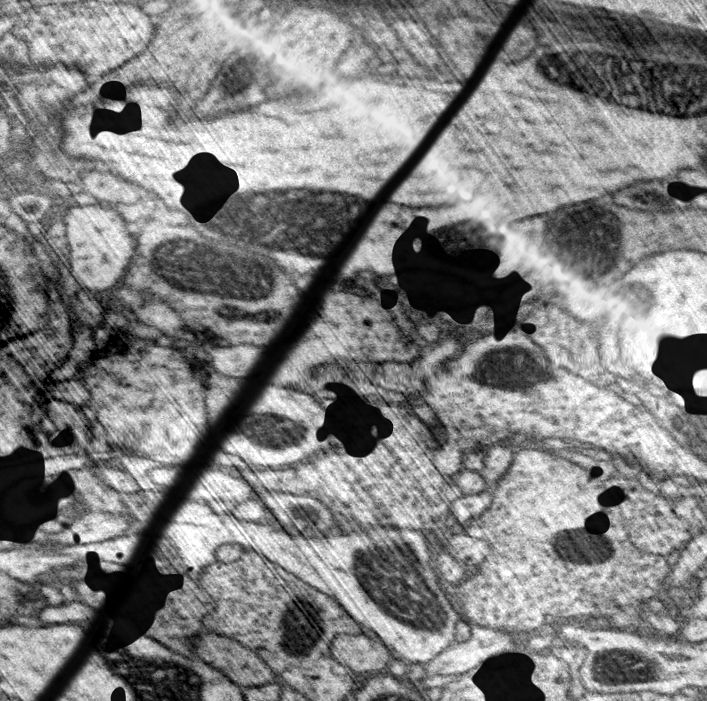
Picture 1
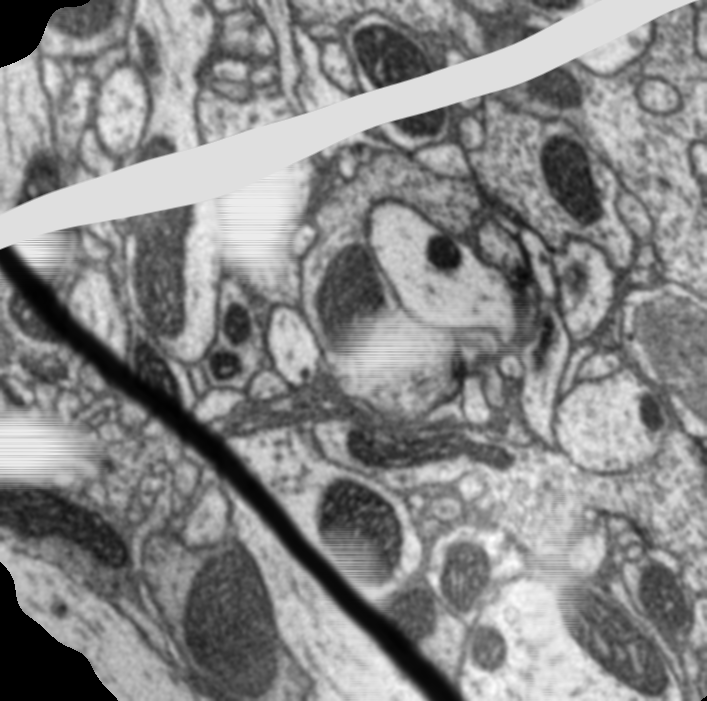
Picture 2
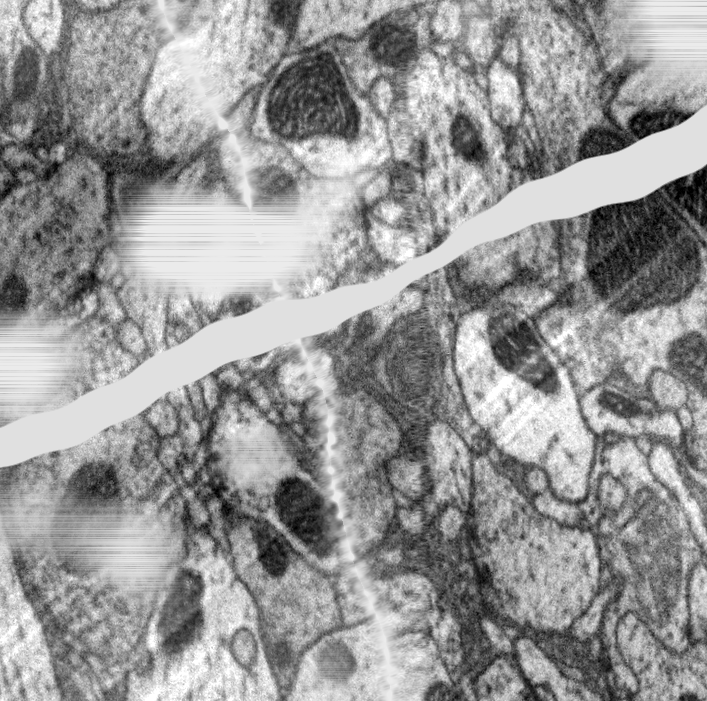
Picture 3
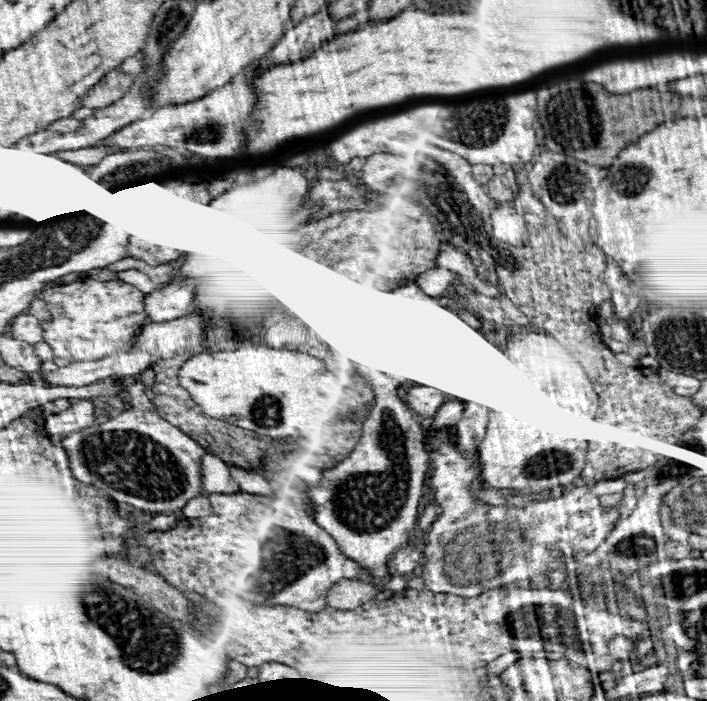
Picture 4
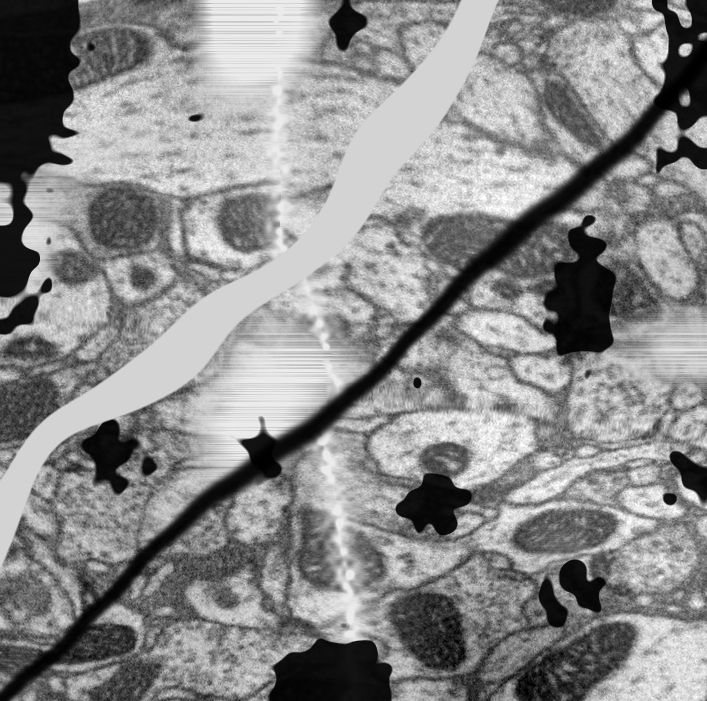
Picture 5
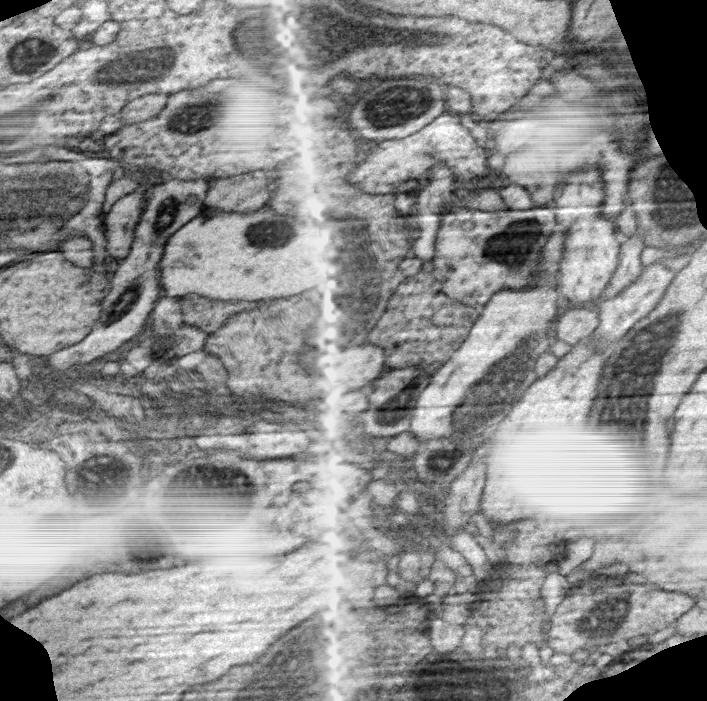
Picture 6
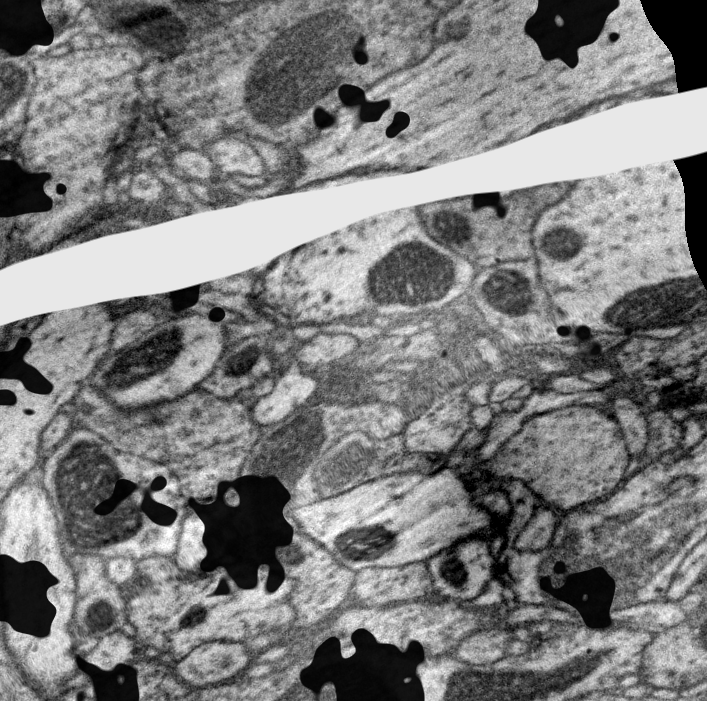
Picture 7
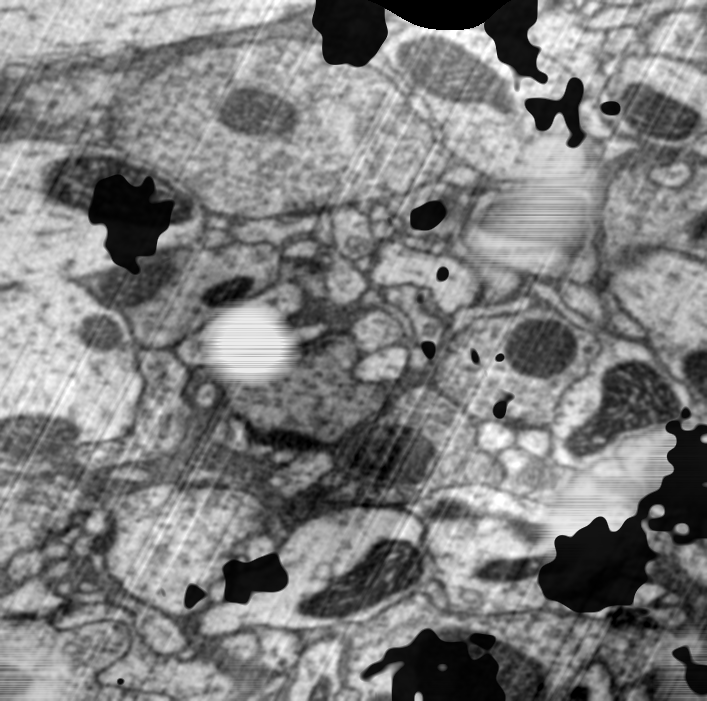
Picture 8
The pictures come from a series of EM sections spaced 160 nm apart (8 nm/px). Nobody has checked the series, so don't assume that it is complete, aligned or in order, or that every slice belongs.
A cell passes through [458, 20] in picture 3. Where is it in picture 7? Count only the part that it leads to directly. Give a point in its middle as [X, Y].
[115, 653]

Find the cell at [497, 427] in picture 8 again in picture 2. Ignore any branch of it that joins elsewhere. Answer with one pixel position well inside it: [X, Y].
[439, 278]

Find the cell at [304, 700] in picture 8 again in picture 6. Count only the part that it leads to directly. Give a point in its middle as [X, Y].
[135, 287]

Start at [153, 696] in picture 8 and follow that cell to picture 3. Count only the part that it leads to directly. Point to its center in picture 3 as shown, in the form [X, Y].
[700, 592]

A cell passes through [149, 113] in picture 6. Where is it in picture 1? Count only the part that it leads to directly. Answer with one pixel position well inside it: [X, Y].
[361, 653]

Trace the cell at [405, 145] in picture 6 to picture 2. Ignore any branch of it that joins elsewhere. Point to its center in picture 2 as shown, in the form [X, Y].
[337, 64]

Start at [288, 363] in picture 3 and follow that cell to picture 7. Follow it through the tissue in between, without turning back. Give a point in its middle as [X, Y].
[319, 351]

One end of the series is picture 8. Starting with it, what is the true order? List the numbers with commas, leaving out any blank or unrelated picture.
8, 3, 7, 6, 2, 4, 5, 1

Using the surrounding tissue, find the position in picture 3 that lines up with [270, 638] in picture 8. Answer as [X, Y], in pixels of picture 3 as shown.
[613, 466]

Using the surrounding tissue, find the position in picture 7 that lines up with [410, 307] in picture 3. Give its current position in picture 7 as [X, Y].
[296, 492]

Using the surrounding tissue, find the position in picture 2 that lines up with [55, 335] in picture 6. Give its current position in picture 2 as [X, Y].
[582, 445]

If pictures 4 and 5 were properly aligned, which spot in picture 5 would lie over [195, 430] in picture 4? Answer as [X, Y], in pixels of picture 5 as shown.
[505, 493]

